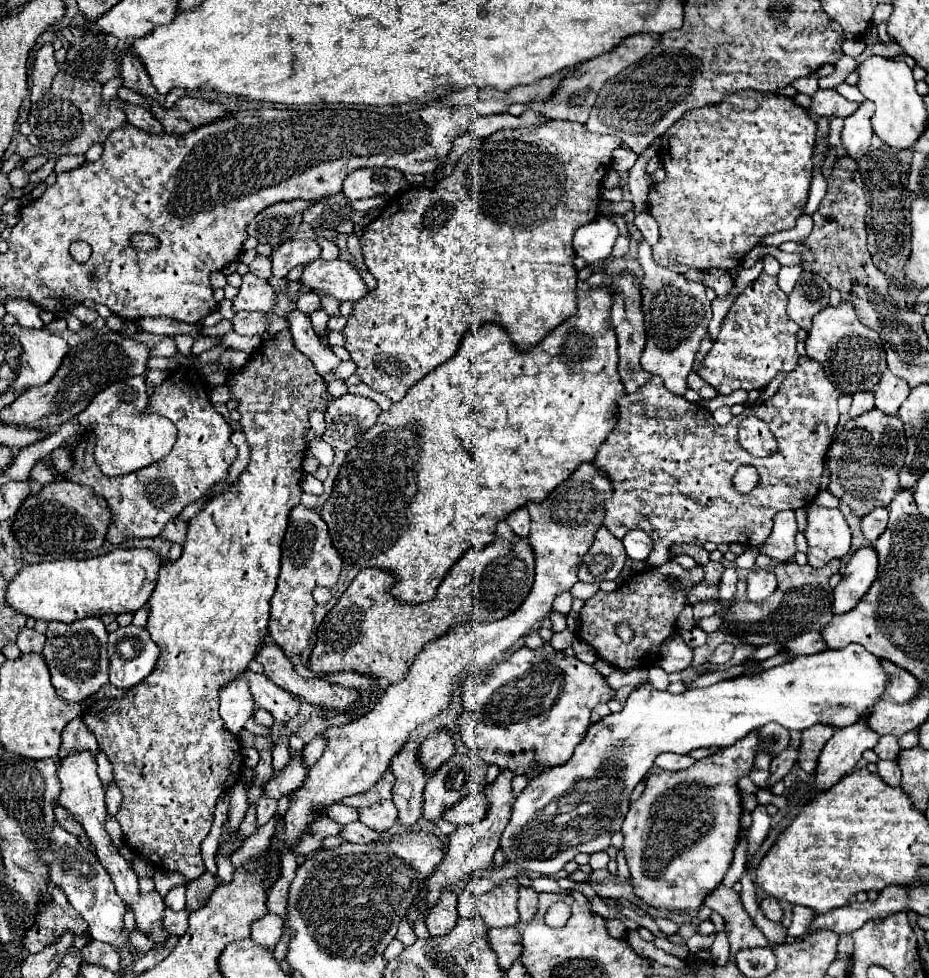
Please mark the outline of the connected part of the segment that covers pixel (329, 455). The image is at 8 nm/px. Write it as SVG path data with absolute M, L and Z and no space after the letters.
M313 430L307 432L307 448L313 452L313 456L321 462L321 466L331 466L335 460L335 452L327 442L313 442Z

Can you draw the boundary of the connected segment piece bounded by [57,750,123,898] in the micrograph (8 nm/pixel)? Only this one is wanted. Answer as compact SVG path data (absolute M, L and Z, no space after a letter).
M75 750L75 752L67 754L65 758L61 758L57 762L57 778L59 778L59 784L61 784L59 806L67 808L79 820L79 824L85 828L85 834L91 840L99 862L111 874L115 890L123 898L123 878L119 880L119 876L123 876L123 874L119 874L119 870L123 870L121 868L123 864L119 864L119 852L113 846L113 842L111 842L111 838L105 830L105 816L107 816L105 802L103 802L105 792L103 792L103 784L101 784L99 776L97 776L97 762L95 762L95 756L91 754L91 750Z

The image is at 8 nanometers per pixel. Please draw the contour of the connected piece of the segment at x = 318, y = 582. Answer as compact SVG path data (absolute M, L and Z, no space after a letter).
M295 506L289 516L289 528L283 538L283 558L277 590L271 598L271 616L269 616L269 636L277 646L287 652L289 658L301 654L311 646L313 634L313 608L315 600L311 596L317 586L333 586L341 572L341 554L335 550L327 524L323 518L305 506Z

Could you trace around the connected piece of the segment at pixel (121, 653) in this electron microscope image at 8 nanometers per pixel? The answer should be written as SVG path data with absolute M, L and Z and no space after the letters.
M133 624L111 632L107 650L109 650L109 682L117 688L137 686L139 682L143 682L143 678L151 674L151 670L155 668L155 662L159 660L159 646L151 642L151 636L147 634L145 628L137 628Z

